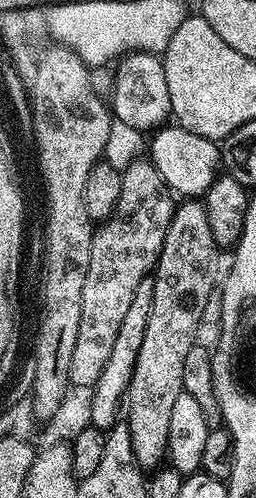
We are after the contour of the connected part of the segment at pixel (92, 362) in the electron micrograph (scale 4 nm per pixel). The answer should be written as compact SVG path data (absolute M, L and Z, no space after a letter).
M150 160L131 162L122 171L122 175L121 196L114 212L91 235L89 272L85 276L85 288L81 292L81 324L77 332L77 344L73 344L73 364L70 365L72 387L90 388L94 386L97 376L101 376L109 355L113 352L117 331L121 329L137 286L148 278L159 263L159 253L165 244L165 232L169 228L171 217L175 215L177 202L173 192Z

